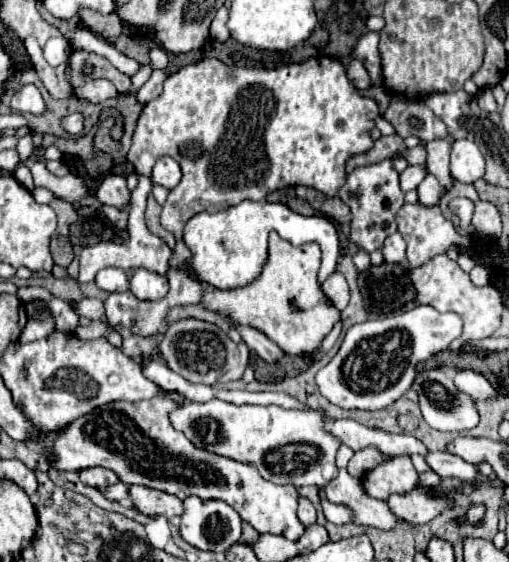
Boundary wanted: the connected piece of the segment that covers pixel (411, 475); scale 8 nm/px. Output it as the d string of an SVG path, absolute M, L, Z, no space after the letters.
M409 457L385 459L363 475L363 487L375 499L387 499L391 493L405 493L415 487L417 481L419 475Z

